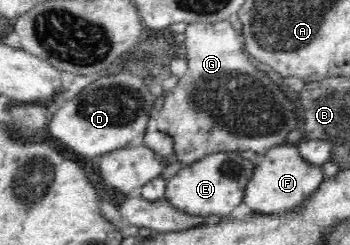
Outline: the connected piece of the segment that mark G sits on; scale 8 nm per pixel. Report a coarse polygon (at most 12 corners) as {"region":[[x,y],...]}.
{"region":[[227,19],[187,24],[157,131],[186,166],[286,143],[295,106]]}

